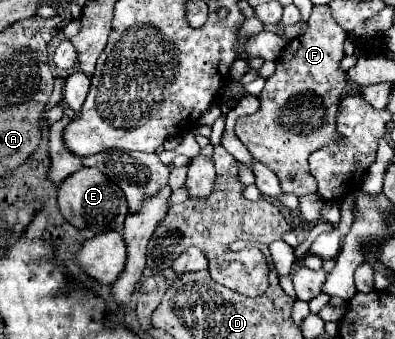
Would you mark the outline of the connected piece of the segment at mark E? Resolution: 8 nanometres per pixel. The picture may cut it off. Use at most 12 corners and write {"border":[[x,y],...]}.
{"border":[[96,168],[58,190],[62,216],[80,230],[120,230],[124,192]]}

